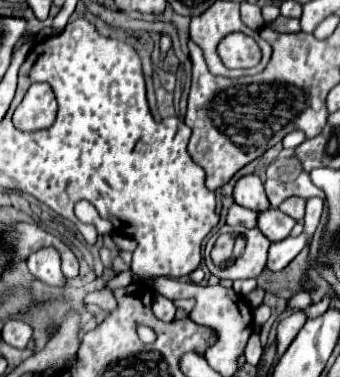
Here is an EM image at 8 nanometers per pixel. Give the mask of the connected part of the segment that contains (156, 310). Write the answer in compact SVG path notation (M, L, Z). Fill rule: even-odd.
M161 294L155 296L155 302L153 302L153 314L163 320L163 322L171 322L175 318L175 304L169 300L169 298L163 298Z

